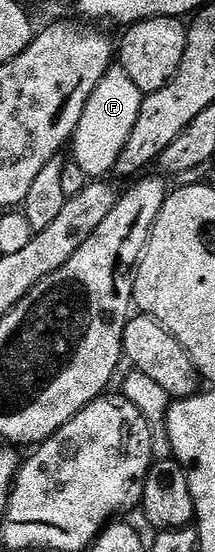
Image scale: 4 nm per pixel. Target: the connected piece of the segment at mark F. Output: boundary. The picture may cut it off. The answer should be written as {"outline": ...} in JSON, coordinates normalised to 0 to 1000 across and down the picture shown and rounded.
{"outline":[[[549,121],[502,125],[442,154],[330,254],[330,288],[377,304],[400,322],[470,324],[498,317],[488,313],[512,315],[530,308],[586,254],[637,223],[670,174],[637,150],[619,150],[619,143],[600,143],[600,136],[581,136]]]}

